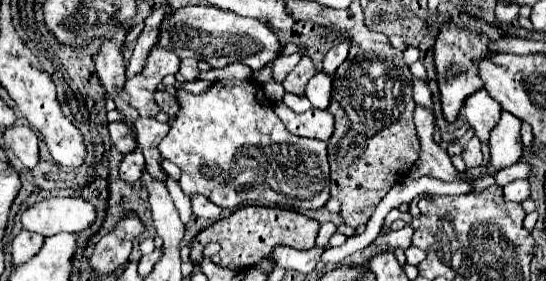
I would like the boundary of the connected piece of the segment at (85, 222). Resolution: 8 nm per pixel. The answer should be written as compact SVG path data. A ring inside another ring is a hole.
M52 197L36 203L22 215L26 231L50 237L56 233L80 233L96 221L92 203L76 197Z

